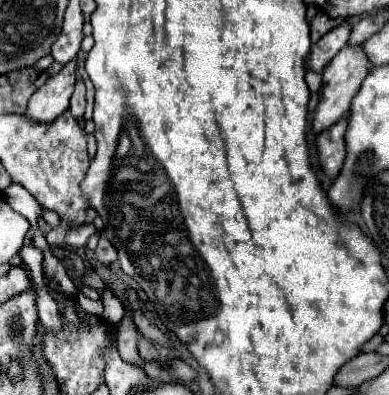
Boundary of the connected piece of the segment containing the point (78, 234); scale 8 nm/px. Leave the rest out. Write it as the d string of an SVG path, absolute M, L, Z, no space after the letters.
M83 225L83 227L71 227L71 231L67 231L65 235L65 245L69 247L85 247L87 239L97 233L97 229L93 225Z

